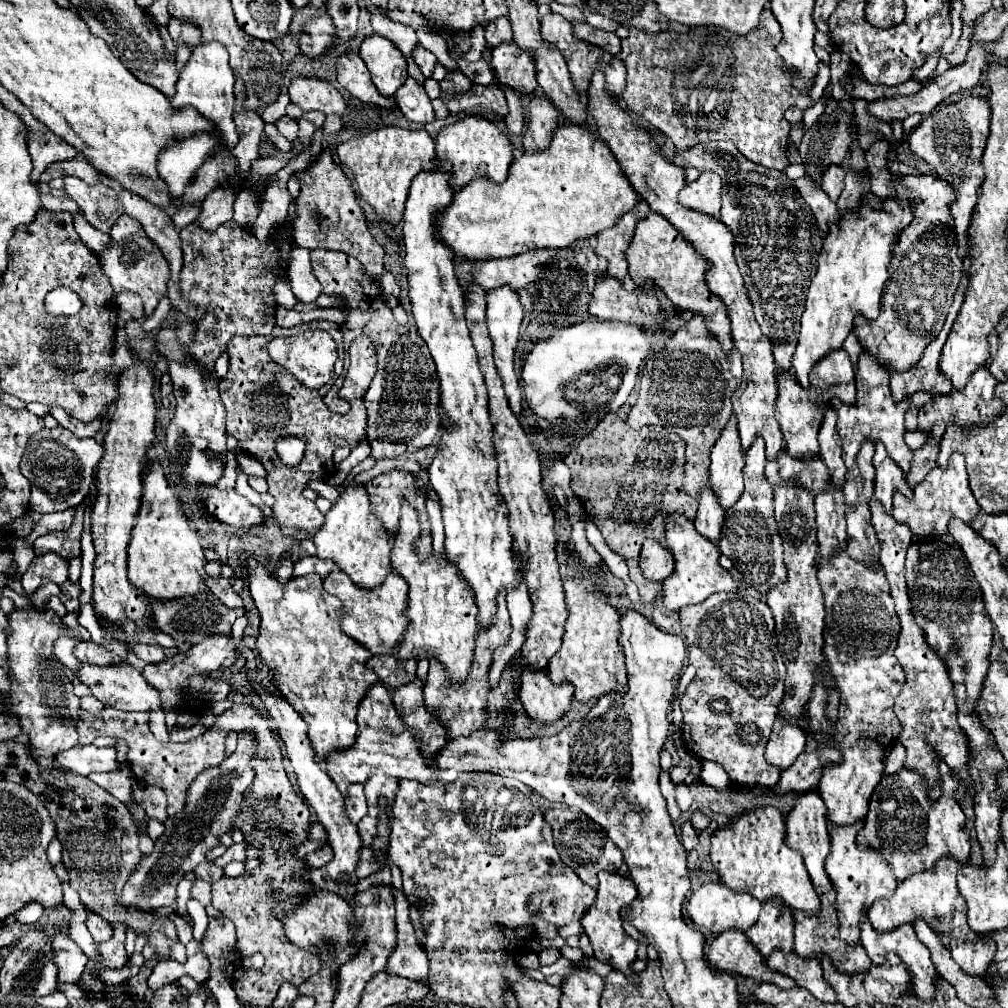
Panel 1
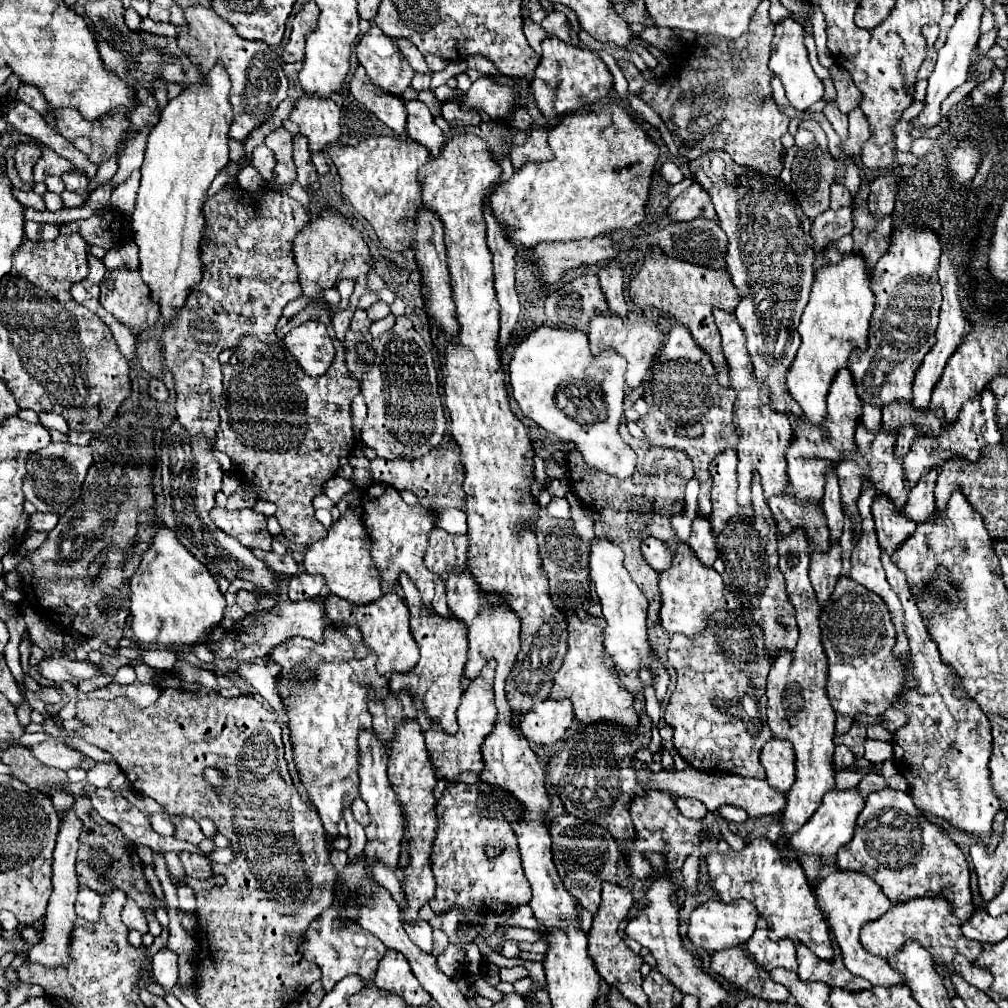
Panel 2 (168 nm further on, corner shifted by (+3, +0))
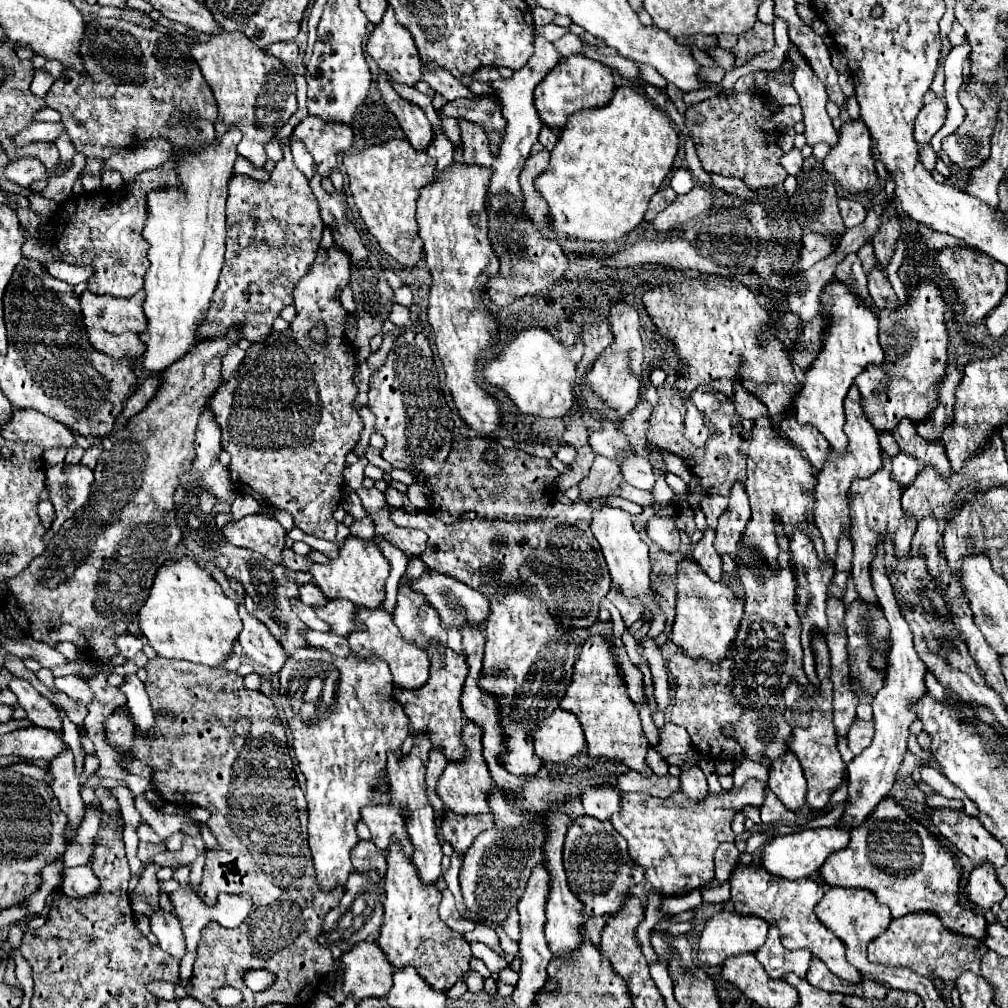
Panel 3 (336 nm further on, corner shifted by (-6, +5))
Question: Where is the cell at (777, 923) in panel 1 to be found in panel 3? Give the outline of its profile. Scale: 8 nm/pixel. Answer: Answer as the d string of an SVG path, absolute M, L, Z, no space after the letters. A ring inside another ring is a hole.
M770 926L764 946L756 952L758 962L764 966L766 974L772 978L782 978L788 972L798 974L800 978L808 972L808 962L812 958L810 950L788 950L780 942L776 926Z

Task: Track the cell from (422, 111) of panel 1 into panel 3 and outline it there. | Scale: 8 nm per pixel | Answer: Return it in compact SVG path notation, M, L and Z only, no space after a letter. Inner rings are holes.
M434 128L434 140L432 140L430 146L426 148L426 152L428 152L430 156L436 156L436 160L438 160L436 170L440 172L440 170L444 170L444 168L448 168L448 166L452 164L454 144L452 144L452 140L448 140L448 136L446 136L442 130Z

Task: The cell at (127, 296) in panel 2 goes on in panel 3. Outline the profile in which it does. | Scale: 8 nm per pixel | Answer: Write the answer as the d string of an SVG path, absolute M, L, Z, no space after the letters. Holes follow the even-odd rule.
M86 290L80 298L80 304L82 304L84 324L88 328L92 346L96 346L104 354L110 354L116 358L140 356L144 352L144 342L142 342L140 334L148 326L148 318L144 316L142 302L144 302L144 290L130 298L110 298L110 296L104 298L104 294L92 294Z

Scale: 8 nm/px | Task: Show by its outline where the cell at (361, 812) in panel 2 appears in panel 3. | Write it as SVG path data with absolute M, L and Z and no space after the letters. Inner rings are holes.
M390 804L364 806L360 810L360 816L362 816L364 824L370 828L372 842L380 850L386 850L390 844L390 838L396 836L398 840L404 842L404 850L408 850L408 854L412 854L412 842L406 834L404 820L400 818L400 814L396 814L396 810Z

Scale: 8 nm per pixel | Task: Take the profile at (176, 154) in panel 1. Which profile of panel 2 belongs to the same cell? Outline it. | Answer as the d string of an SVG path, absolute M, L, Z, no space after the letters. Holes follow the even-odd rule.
M215 65L209 75L199 85L191 85L181 95L169 101L161 111L159 123L151 129L145 161L141 165L141 185L137 193L137 205L131 215L133 241L139 247L139 273L151 291L151 301L159 305L163 325L171 325L177 311L183 307L187 295L203 277L201 263L201 241L205 235L205 215L203 203L207 189L213 183L215 175L225 169L229 163L229 127L233 121L233 109L229 103L229 75L221 65Z

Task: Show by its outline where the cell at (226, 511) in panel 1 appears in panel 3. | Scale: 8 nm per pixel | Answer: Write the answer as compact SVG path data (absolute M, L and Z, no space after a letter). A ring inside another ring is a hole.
M252 514L240 520L224 524L224 536L236 544L250 550L260 550L264 556L280 560L286 530L270 516Z

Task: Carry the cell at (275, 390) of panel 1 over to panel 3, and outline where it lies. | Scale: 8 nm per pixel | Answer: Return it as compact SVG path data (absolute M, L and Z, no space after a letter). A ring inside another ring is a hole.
M318 248L318 256L310 266L308 274L300 278L294 290L296 318L290 324L290 336L298 346L266 346L264 342L252 344L246 350L246 356L240 368L228 378L226 384L218 388L212 396L212 412L222 430L222 448L232 454L230 476L240 494L250 494L260 504L272 504L284 508L292 514L294 526L312 534L316 538L336 540L336 520L332 516L334 506L340 502L344 492L342 470L346 466L344 458L358 442L358 436L364 428L358 412L352 408L356 398L354 368L356 356L354 348L344 336L344 324L348 312L340 304L340 290L350 282L352 260L342 248ZM312 322L326 322L328 326L328 346L316 346L308 338Z

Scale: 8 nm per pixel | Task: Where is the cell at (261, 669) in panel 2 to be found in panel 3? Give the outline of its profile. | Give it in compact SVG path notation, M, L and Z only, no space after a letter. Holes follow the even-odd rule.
M242 604L238 606L238 612L244 622L244 630L240 634L240 646L244 654L254 662L266 666L272 674L278 674L284 662L288 660L282 644L270 634L266 624L248 614L248 610Z

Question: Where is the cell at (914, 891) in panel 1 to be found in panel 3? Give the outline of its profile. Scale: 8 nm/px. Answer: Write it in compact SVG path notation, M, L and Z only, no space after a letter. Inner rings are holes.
M912 912L902 918L894 918L884 934L868 944L868 960L888 966L908 966L914 972L930 978L936 974L944 982L954 982L958 974L972 970L980 972L980 958L988 948L982 940L958 934L942 924L936 914Z

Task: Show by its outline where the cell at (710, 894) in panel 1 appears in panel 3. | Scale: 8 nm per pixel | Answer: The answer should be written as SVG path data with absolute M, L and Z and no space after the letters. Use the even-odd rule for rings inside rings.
M718 910L712 914L712 918L706 922L700 942L698 942L698 960L708 964L708 966L720 966L730 954L744 954L744 952L756 952L768 932L768 922L762 920L760 916L744 916L736 914L736 910Z

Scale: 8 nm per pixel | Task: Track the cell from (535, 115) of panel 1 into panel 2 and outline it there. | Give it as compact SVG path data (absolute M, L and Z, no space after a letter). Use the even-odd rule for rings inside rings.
M533 129L527 133L527 143L523 147L511 147L511 163L515 169L523 167L529 161L549 161L553 159L553 151L547 145L547 131Z

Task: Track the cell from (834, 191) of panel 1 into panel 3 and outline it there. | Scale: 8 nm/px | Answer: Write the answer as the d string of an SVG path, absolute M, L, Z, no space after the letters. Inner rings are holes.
M842 196L838 200L838 206L840 206L840 214L842 214L842 220L844 220L846 228L852 228L852 226L858 226L858 224L864 222L866 208L858 200Z

